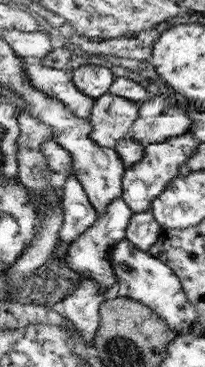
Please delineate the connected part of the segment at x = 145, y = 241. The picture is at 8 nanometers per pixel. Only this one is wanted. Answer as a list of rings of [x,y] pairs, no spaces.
[[[149,212],[136,213],[131,216],[126,229],[126,240],[135,249],[146,252],[162,235],[160,224]]]

